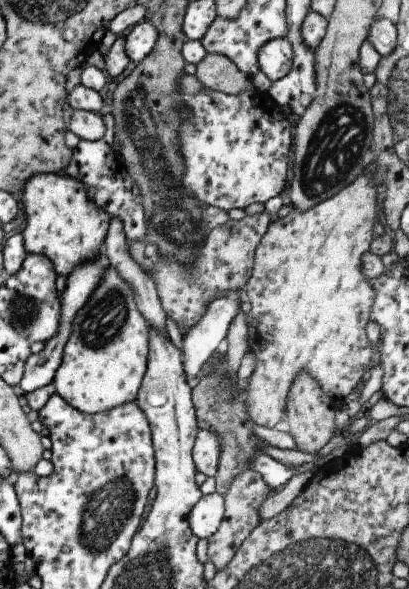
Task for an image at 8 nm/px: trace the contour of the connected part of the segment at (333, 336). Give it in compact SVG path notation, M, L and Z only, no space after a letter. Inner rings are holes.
M363 172L358 178L355 178L348 186L342 188L337 194L323 200L316 206L305 211L297 211L295 208L287 214L284 218L278 218L276 222L270 222L269 227L261 241L257 244L254 251L254 258L252 261L252 272L245 284L243 294L245 299L249 302L249 313L246 316L247 322L247 352L253 353L255 358L255 366L253 366L253 373L248 378L248 386L246 393L244 393L244 406L248 418L256 425L265 428L283 427L284 417L286 413L286 397L289 393L289 388L292 386L293 380L299 374L307 374L317 382L319 389L331 401L331 408L337 410L341 404L346 400L346 396L353 391L358 383L364 384L367 378L367 371L369 359L371 358L372 350L369 347L367 338L365 336L365 326L369 320L369 310L373 303L373 290L360 272L360 257L364 253L372 253L377 257L387 254L393 246L392 238L383 233L381 236L373 238L371 228L373 224L378 221L377 208L375 208L375 187L379 182L368 178L368 175Z

